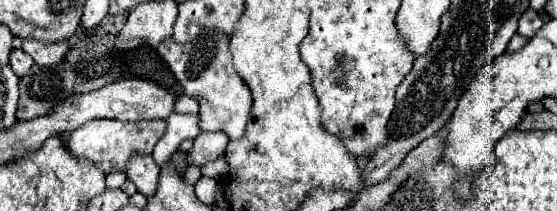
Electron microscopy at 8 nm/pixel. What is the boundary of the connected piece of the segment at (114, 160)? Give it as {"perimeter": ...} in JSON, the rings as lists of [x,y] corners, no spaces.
{"perimeter":[[[91,120],[85,122],[79,130],[71,132],[67,148],[83,160],[97,164],[105,174],[123,172],[123,166],[133,152],[151,154],[157,140],[163,136],[167,122],[165,120],[143,120],[143,122],[121,122],[121,120]]]}

